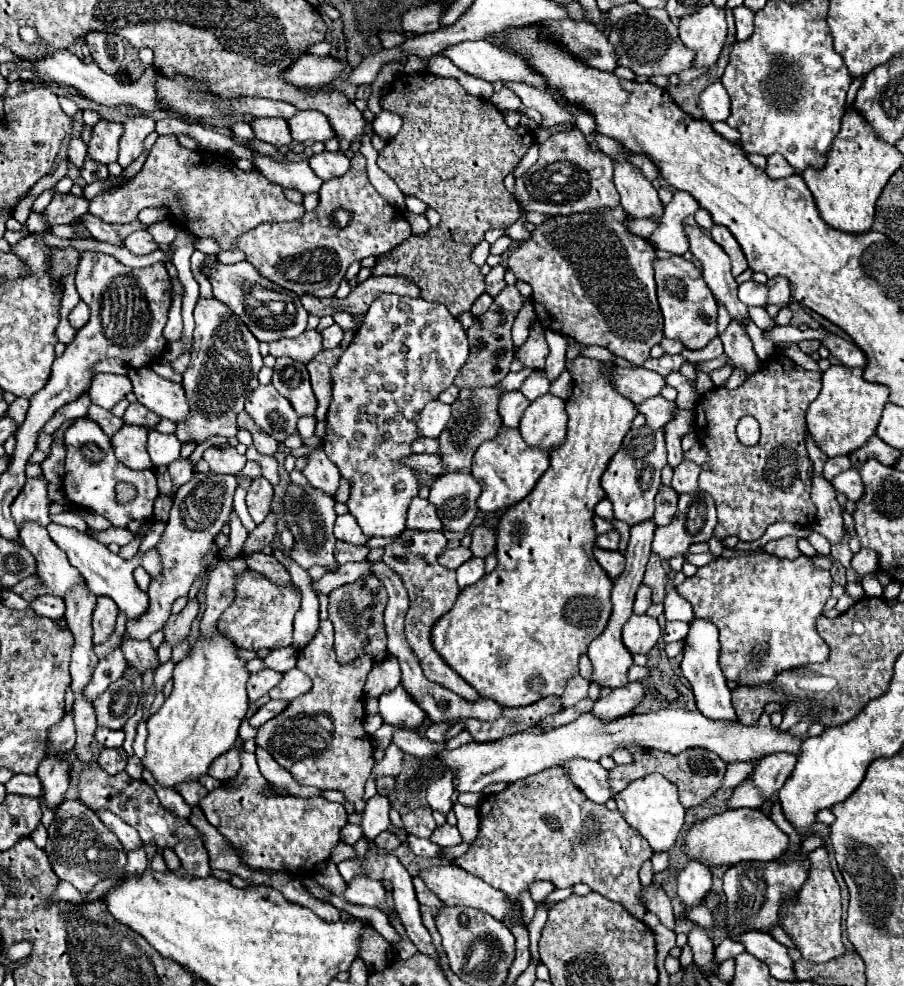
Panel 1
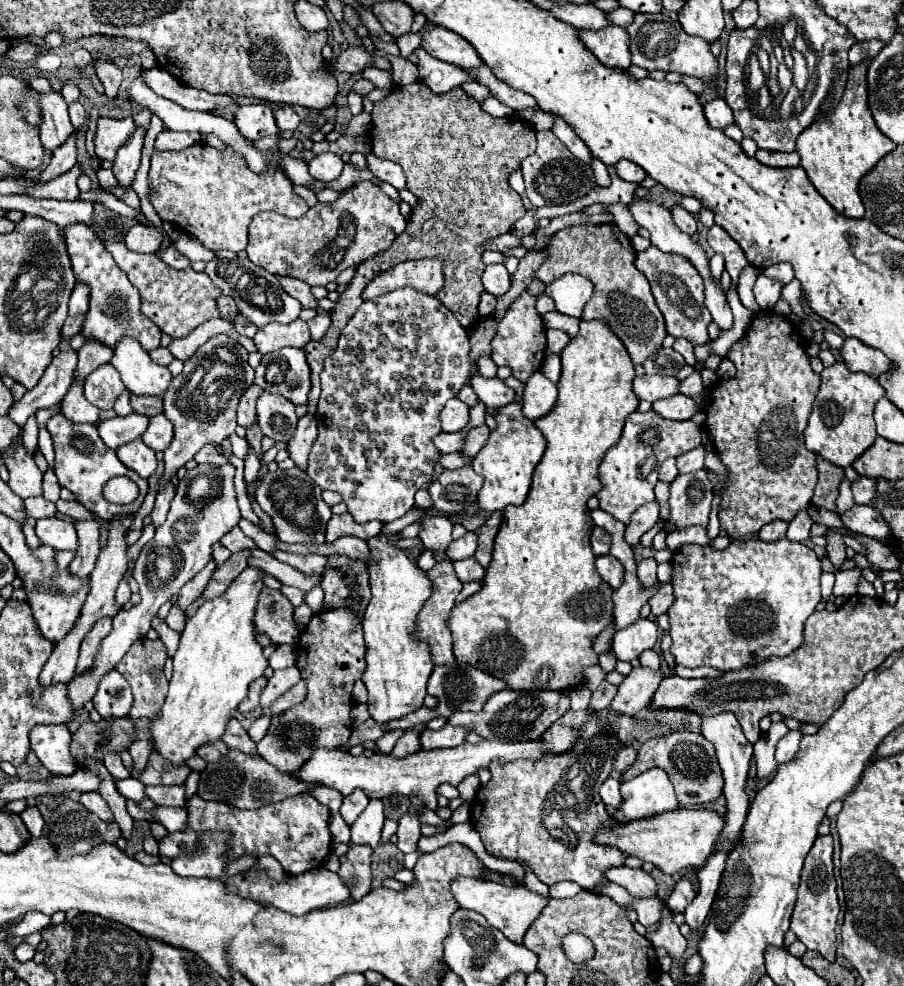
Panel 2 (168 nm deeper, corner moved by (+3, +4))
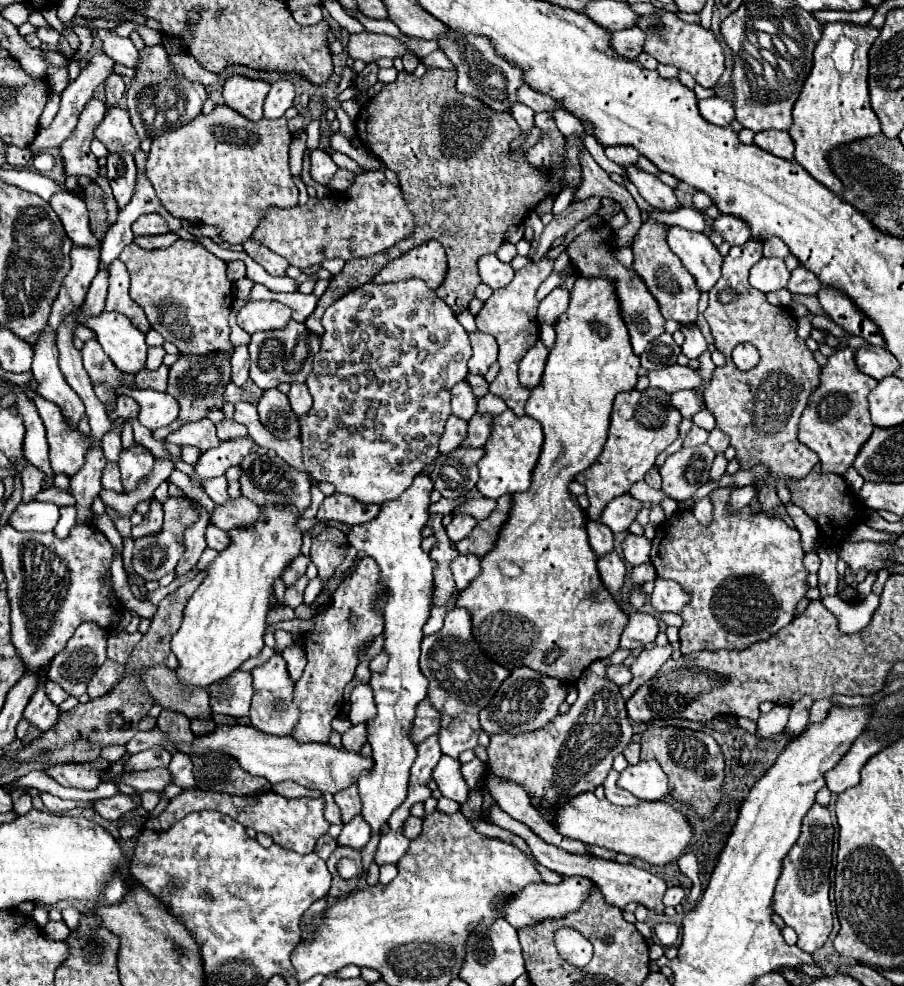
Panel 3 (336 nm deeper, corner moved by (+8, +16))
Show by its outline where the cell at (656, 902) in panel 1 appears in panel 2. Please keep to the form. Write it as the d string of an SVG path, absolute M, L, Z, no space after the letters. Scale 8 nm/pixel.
M617 866L617 868L609 868L609 872L605 872L605 878L609 882L623 886L635 898L655 898L657 896L655 880L643 870Z

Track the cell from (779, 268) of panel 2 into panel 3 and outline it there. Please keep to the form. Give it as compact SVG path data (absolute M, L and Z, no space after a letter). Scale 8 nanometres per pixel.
M768 240L768 244L764 244L764 256L766 258L786 258L790 252L788 252L788 246L782 242L782 240Z

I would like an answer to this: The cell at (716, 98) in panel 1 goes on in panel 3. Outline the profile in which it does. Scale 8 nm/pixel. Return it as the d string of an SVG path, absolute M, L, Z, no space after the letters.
M712 96L712 98L698 100L698 106L700 106L702 118L708 120L710 124L728 126L734 120L734 108L732 108L732 102L728 102L728 100Z

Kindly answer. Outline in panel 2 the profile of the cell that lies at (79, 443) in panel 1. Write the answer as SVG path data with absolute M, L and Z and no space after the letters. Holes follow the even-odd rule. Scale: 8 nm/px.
M57 414L53 418L47 420L47 430L51 434L53 440L53 448L55 448L55 476L59 480L59 484L67 490L71 490L75 494L75 498L89 510L93 512L97 518L101 520L111 520L113 516L119 514L135 514L147 494L147 480L139 478L133 470L125 468L125 464L121 464L121 460L117 460L115 452L109 450L103 440L97 434L97 426L95 424L75 424L71 420L67 420L63 414ZM115 476L127 476L133 478L135 484L139 486L139 496L137 500L133 500L127 506L119 506L119 504L111 504L103 498L103 486L107 484L109 478Z

